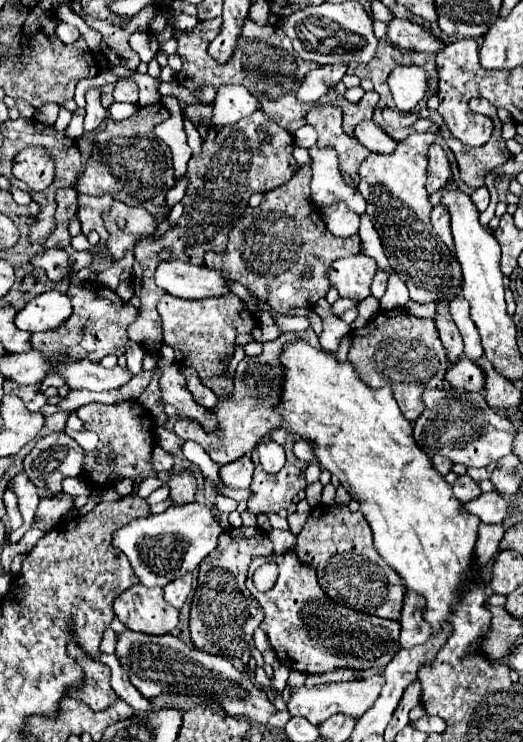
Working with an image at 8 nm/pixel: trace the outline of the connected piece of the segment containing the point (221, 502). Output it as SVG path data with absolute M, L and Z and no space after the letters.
M218 495L216 497L216 509L218 509L218 513L220 515L228 515L230 511L234 511L236 509L236 501L234 499L228 499L228 497L224 497L224 495Z

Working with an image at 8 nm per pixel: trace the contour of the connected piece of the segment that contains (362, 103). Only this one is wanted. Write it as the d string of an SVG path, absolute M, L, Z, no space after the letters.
M330 89L328 97L330 97L330 101L334 101L334 103L338 103L338 105L342 107L342 111L344 111L344 131L346 131L348 135L354 133L354 125L356 125L358 121L370 119L374 107L378 105L378 95L376 95L374 91L368 91L368 93L366 93L358 103L354 103L354 105L348 103L344 97L340 97L334 89Z

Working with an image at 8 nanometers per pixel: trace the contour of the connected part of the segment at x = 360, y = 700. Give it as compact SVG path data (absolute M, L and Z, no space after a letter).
M384 675L354 681L354 683L326 683L326 685L314 685L314 687L298 687L298 689L288 687L290 701L286 705L288 705L290 715L306 717L314 725L320 725L322 721L326 721L334 713L344 713L344 715L350 715L354 719L360 719L374 705L376 697L380 695L382 685L384 685Z

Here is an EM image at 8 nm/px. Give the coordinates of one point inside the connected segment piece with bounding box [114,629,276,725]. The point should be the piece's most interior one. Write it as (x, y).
(156, 664)

